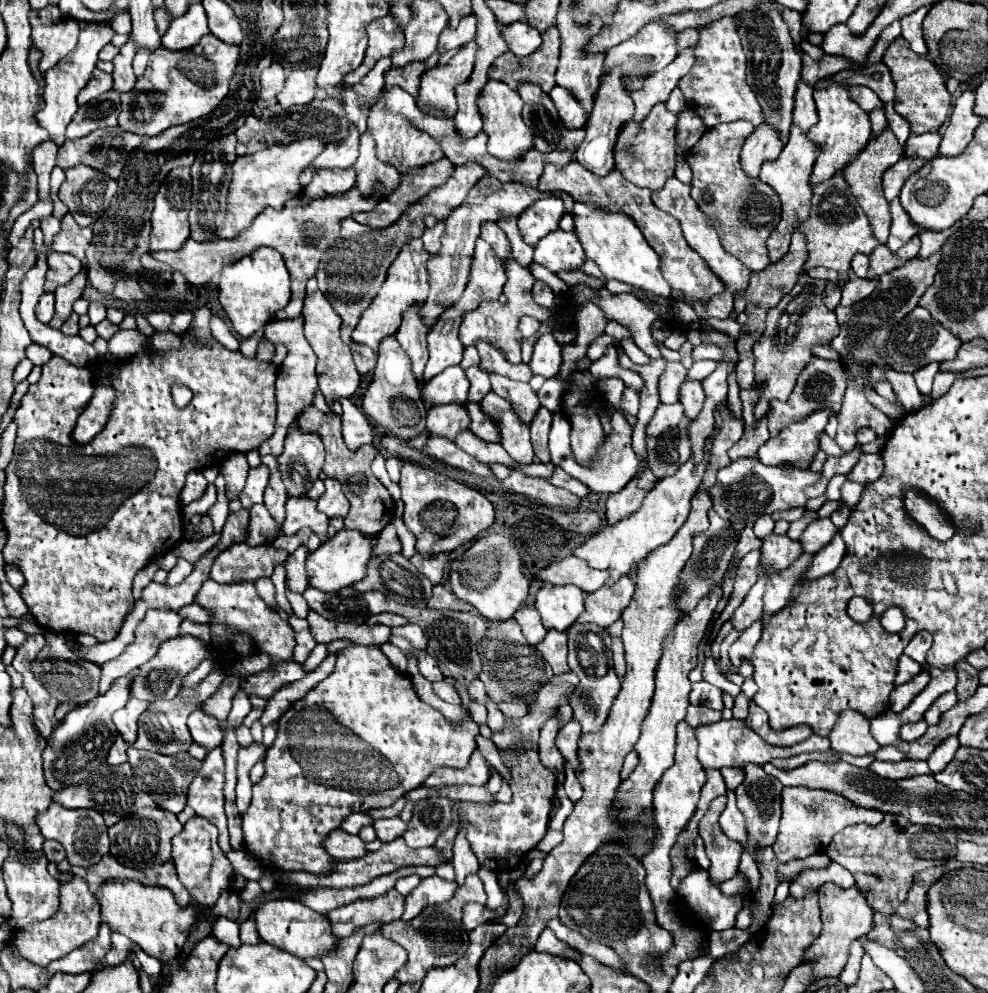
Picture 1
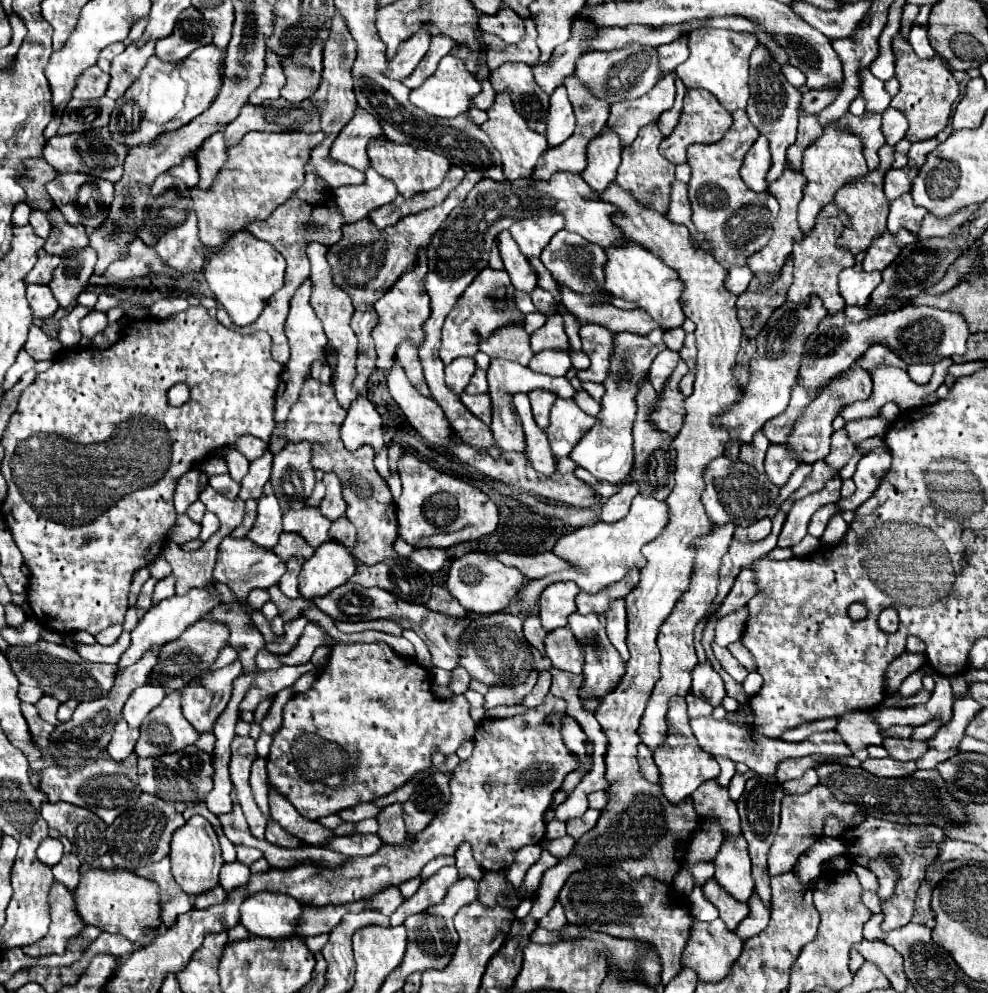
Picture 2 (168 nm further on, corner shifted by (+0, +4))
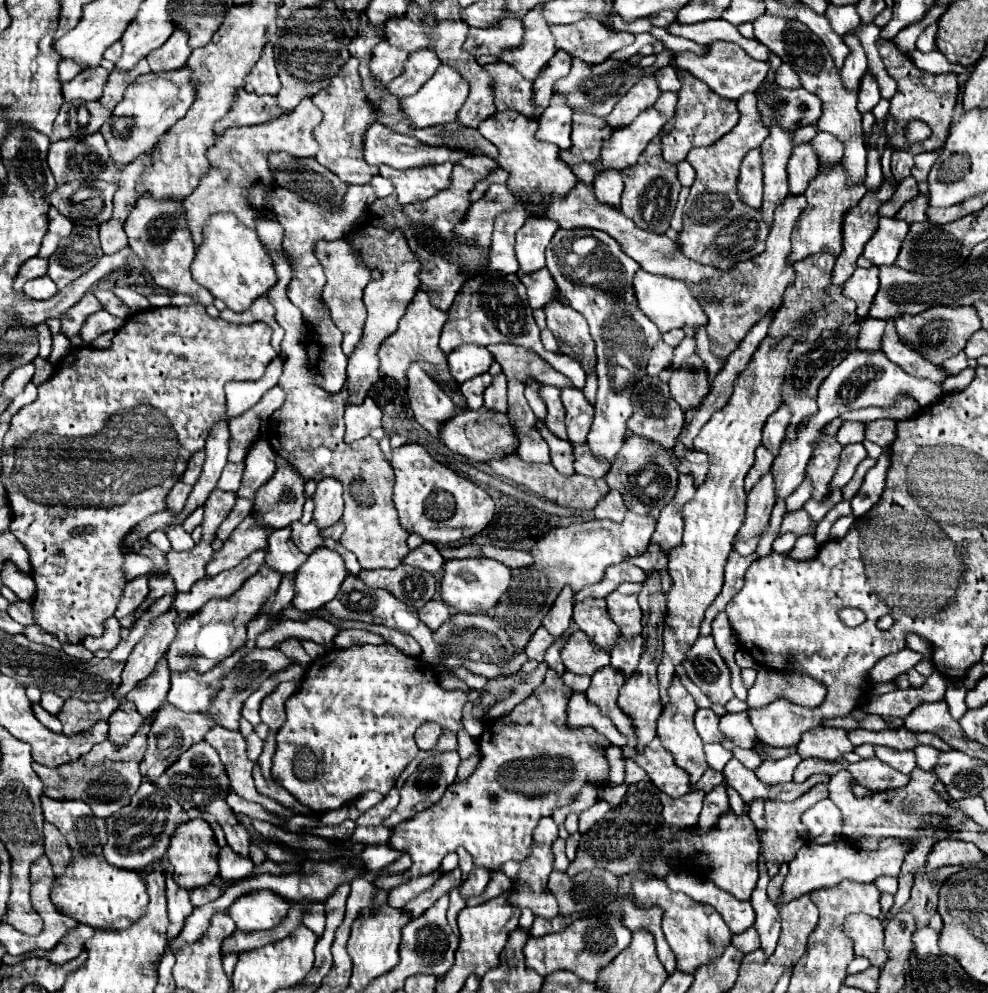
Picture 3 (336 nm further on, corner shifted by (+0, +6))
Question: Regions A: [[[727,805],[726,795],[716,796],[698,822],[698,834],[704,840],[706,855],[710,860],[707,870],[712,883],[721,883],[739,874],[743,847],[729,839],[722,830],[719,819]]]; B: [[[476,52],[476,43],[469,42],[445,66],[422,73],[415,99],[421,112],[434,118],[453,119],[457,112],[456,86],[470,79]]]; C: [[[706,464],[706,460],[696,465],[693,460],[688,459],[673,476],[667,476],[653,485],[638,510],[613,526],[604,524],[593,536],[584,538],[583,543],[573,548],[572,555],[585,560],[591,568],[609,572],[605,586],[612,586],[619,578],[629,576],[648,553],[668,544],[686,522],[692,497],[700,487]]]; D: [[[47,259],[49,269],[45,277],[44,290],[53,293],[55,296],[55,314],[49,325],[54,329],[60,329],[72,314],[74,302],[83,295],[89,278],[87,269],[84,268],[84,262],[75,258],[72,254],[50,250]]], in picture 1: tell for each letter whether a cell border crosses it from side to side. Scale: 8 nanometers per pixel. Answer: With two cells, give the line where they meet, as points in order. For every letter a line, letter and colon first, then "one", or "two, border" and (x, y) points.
A: one
B: one
C: one
D: two, border (83, 268), (69, 281), (59, 285), (52, 292)

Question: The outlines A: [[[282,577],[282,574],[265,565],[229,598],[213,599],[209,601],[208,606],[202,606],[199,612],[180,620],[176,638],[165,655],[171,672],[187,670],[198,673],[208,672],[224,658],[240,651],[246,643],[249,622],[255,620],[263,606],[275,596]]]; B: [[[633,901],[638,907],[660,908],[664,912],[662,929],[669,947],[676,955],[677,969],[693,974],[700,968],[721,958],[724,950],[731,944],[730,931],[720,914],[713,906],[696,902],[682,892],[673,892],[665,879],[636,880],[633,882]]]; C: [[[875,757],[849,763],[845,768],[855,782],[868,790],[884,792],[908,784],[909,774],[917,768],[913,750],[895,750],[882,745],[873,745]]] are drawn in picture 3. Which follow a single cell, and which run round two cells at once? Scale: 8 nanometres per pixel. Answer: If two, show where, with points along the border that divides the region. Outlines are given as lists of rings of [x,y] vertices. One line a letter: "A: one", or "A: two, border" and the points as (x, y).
A: one
B: one
C: two, border (874, 757), (891, 766), (908, 775)

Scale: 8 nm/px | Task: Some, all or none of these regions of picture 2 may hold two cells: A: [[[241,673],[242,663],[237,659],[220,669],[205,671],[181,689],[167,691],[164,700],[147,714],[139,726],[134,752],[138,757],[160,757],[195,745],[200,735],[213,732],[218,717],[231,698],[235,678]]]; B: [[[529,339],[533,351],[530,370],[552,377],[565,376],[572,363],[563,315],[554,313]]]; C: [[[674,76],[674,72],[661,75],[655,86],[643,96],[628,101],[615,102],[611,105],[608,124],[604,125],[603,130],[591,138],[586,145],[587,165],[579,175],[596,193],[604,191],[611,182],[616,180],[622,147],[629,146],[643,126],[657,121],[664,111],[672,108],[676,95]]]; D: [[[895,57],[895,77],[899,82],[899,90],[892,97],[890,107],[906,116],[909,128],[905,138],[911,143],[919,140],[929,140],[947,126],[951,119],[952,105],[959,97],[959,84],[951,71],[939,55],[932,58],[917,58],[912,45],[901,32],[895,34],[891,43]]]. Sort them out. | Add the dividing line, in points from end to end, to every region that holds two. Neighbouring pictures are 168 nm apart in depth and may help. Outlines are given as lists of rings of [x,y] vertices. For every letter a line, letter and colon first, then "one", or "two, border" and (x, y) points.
A: two, border (181, 689), (180, 709), (183, 717), (200, 734)
B: two, border (567, 352), (560, 347), (554, 347), (541, 349), (533, 353)
C: two, border (608, 123), (620, 139), (622, 146)
D: one

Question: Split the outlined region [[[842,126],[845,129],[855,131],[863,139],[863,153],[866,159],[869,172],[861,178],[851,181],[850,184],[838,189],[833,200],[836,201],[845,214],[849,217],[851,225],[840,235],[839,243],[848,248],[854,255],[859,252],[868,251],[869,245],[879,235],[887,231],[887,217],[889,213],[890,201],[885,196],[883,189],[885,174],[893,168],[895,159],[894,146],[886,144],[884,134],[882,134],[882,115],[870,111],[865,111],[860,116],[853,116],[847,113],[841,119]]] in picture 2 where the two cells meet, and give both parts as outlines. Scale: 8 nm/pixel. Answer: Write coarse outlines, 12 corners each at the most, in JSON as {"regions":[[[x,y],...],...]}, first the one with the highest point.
{"regions":[[[865,111],[847,113],[845,129],[863,139],[869,171],[879,165],[879,149],[886,144],[882,115]],[[894,146],[879,165],[838,189],[833,198],[851,221],[839,243],[854,255],[887,231],[885,174]]]}

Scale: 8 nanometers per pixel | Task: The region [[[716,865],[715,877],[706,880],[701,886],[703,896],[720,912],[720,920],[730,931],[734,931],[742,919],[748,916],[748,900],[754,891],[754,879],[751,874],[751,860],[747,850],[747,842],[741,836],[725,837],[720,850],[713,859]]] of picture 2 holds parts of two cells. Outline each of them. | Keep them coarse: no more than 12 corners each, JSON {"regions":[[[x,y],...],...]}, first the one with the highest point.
{"regions":[[[725,837],[715,880],[736,901],[754,891],[747,842]],[[715,877],[701,886],[703,896],[734,931],[748,916],[748,903],[736,901]]]}

